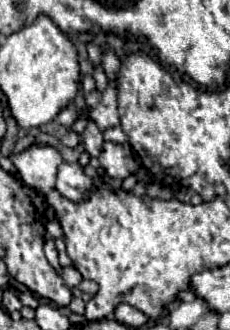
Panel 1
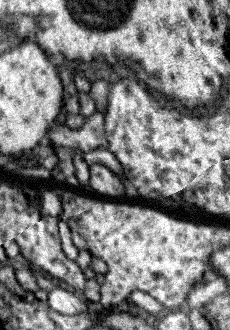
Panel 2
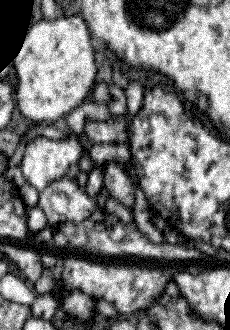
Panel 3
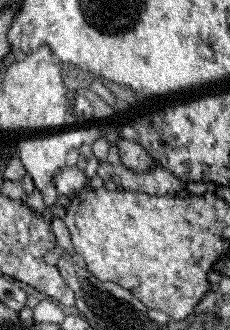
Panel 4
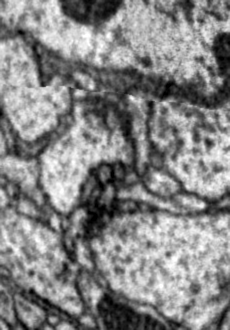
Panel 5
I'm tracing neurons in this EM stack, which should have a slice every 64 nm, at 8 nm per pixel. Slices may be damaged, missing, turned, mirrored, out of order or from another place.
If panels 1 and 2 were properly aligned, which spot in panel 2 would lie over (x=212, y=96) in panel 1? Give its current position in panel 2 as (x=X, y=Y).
(x=199, y=117)

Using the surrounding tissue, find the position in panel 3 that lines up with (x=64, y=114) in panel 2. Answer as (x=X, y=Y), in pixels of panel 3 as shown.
(x=95, y=98)

